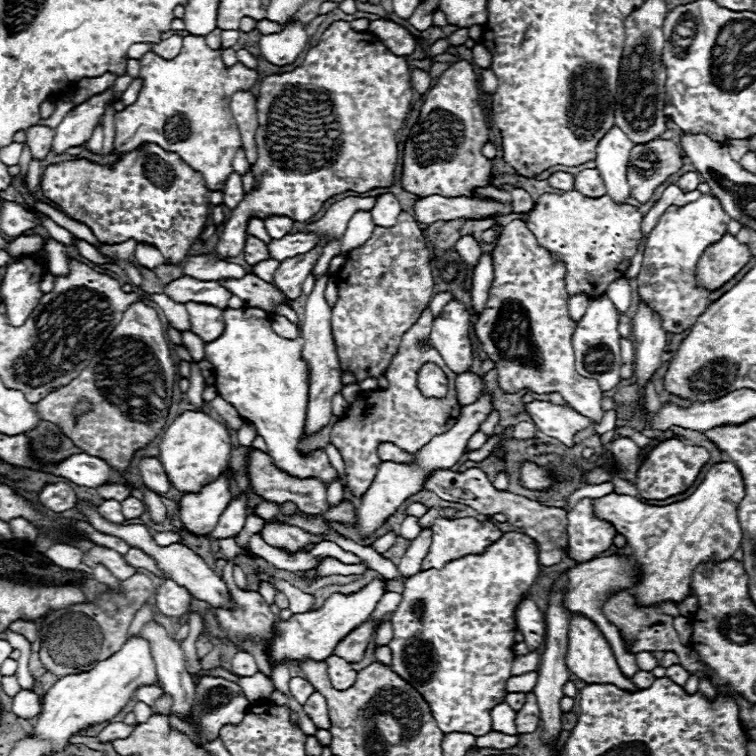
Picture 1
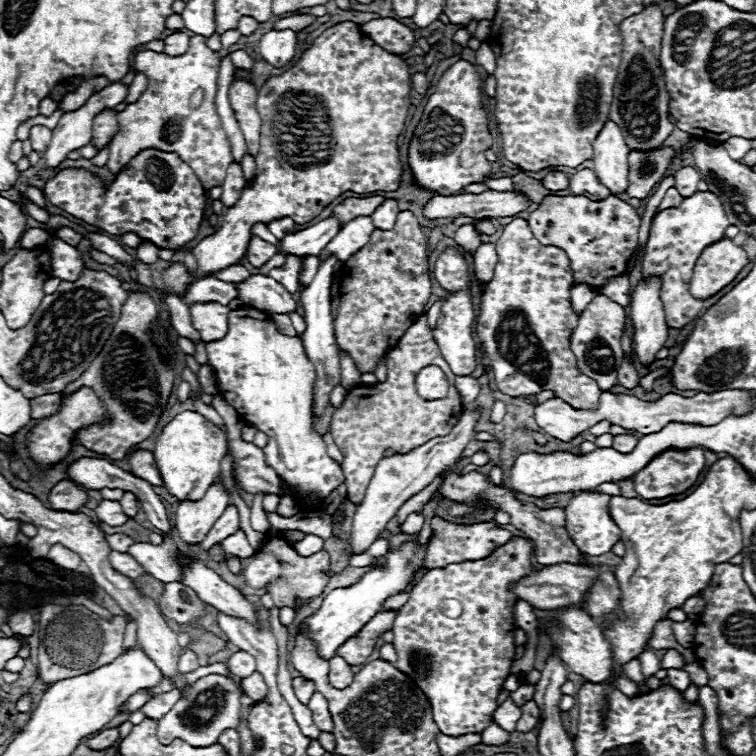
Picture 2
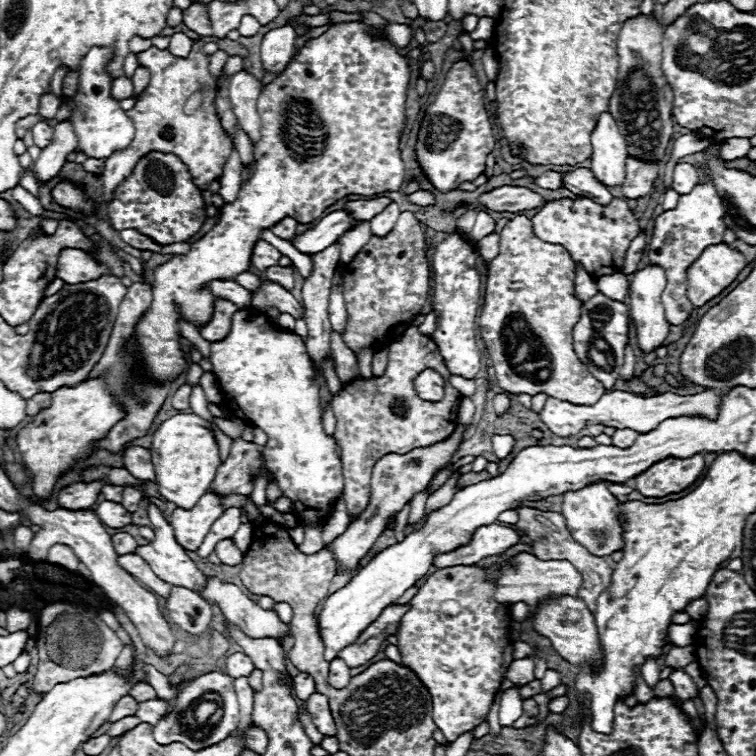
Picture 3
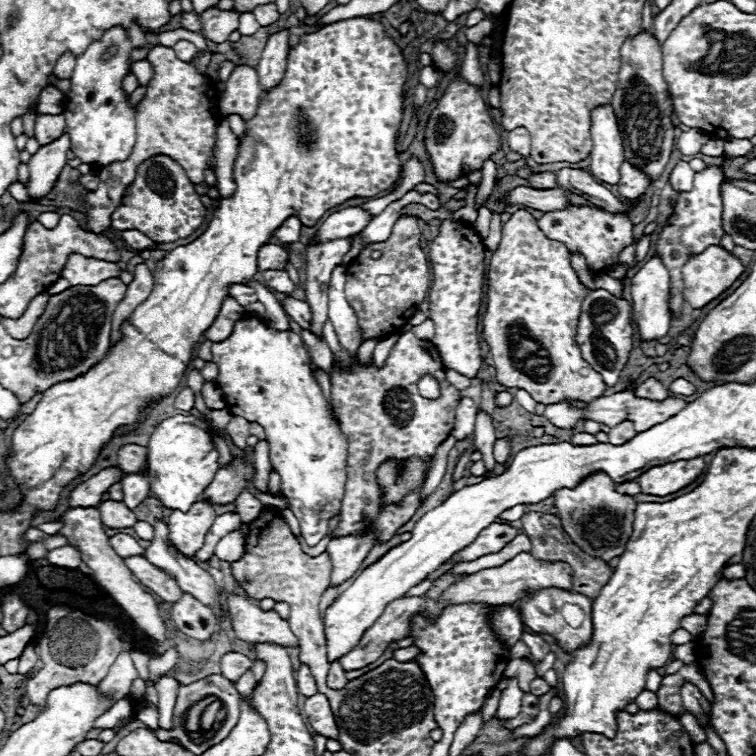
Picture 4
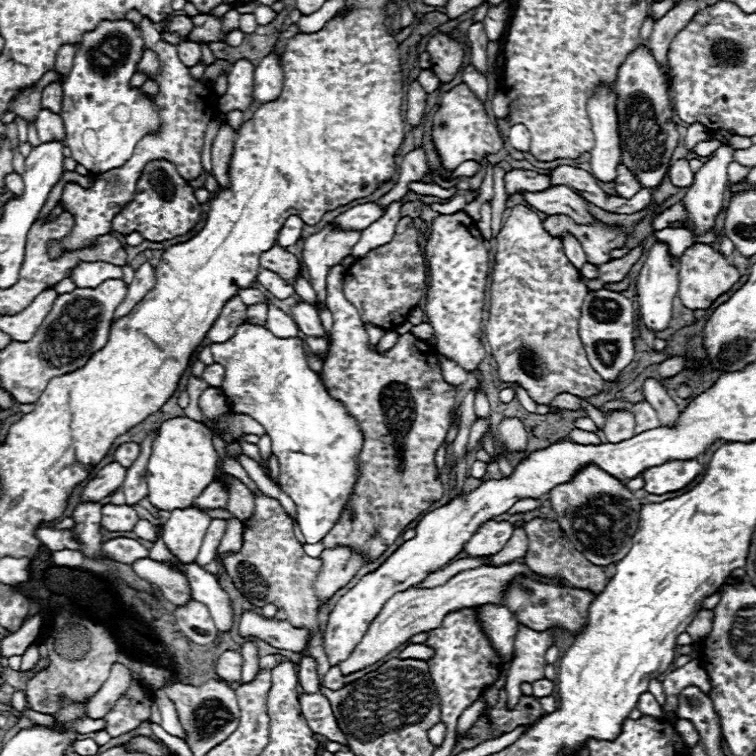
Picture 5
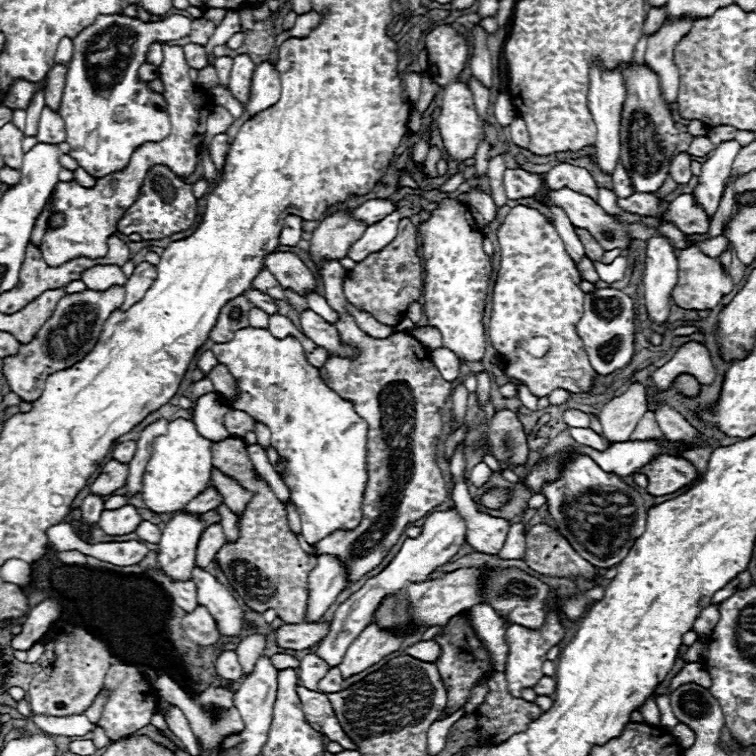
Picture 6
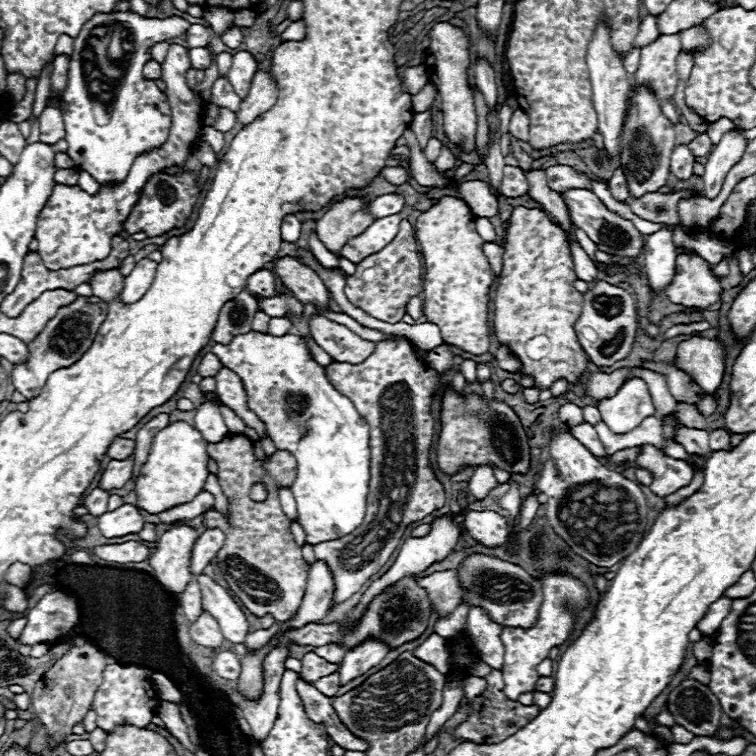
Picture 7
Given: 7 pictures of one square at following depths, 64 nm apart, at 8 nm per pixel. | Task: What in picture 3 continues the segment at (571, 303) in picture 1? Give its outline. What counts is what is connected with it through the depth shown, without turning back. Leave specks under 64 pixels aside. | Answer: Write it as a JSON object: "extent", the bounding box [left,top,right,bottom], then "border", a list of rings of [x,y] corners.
{"extent":[576,268,598,304],"border":[[[576,268],[576,298],[584,304],[596,294],[598,294],[596,282],[584,272],[584,268]]]}

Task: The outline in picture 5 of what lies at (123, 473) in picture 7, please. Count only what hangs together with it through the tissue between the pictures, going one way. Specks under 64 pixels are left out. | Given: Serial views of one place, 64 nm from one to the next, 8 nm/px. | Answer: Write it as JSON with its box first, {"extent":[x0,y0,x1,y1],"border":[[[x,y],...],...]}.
{"extent":[80,462,126,502],"border":[[[118,462],[104,466],[96,474],[96,478],[86,484],[86,488],[80,494],[80,500],[82,502],[100,502],[102,498],[112,494],[124,482],[124,476],[126,476],[126,468],[120,466]]]}

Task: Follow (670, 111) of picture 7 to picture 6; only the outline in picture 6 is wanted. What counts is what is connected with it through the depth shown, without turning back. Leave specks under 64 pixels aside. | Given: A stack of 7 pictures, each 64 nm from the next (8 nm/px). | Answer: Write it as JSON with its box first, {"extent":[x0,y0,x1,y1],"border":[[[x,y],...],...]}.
{"extent":[644,18,692,104],"border":[[[678,18],[674,22],[666,20],[660,26],[660,30],[656,30],[648,38],[644,62],[658,72],[664,96],[670,104],[676,102],[678,84],[680,84],[678,70],[674,66],[674,46],[690,30],[690,26],[692,26],[692,18]]]}

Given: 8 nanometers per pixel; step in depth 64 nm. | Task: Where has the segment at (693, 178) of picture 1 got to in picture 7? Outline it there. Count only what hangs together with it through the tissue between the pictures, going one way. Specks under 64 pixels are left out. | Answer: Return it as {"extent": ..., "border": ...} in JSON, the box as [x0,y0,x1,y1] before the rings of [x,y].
{"extent":[672,146,696,180],"border":[[[676,146],[674,152],[672,152],[672,174],[678,178],[678,180],[688,180],[692,176],[692,164],[696,162],[690,148],[688,146]]]}

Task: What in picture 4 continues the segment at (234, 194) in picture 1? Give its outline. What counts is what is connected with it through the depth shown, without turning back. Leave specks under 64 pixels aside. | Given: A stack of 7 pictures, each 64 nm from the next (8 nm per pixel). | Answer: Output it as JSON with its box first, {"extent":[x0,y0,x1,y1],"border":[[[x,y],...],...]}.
{"extent":[216,120,238,198],"border":[[[222,120],[218,128],[218,146],[216,146],[216,182],[218,182],[218,192],[224,198],[236,192],[236,182],[234,182],[236,156],[238,156],[238,138],[228,128],[228,120]]]}

